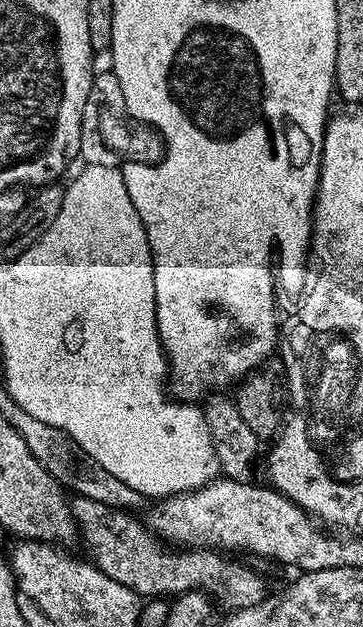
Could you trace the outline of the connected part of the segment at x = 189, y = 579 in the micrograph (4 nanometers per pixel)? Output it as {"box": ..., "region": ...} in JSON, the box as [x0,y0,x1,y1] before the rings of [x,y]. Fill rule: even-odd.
{"box":[70,496,269,609],"region":[[[85,496],[72,498],[70,504],[75,526],[81,536],[81,543],[83,539],[87,546],[86,554],[90,562],[99,567],[105,577],[113,577],[113,581],[133,589],[140,597],[178,597],[188,591],[202,591],[212,600],[220,599],[227,609],[238,609],[257,605],[269,594],[269,588],[263,584],[257,572],[231,559],[222,559],[218,550],[172,549],[160,542],[140,520],[139,524],[135,520],[137,518],[124,510],[110,508]]]}

